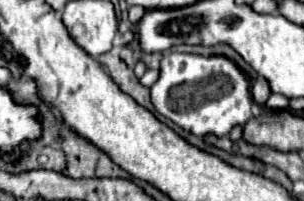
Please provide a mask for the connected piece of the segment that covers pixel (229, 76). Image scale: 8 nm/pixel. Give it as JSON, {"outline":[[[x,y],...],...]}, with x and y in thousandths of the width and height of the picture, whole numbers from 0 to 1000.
{"outline":[[[563,259],[530,289],[523,398],[497,428],[510,547],[641,677],[747,677],[766,627],[806,617],[832,567],[819,378],[740,279]]]}

